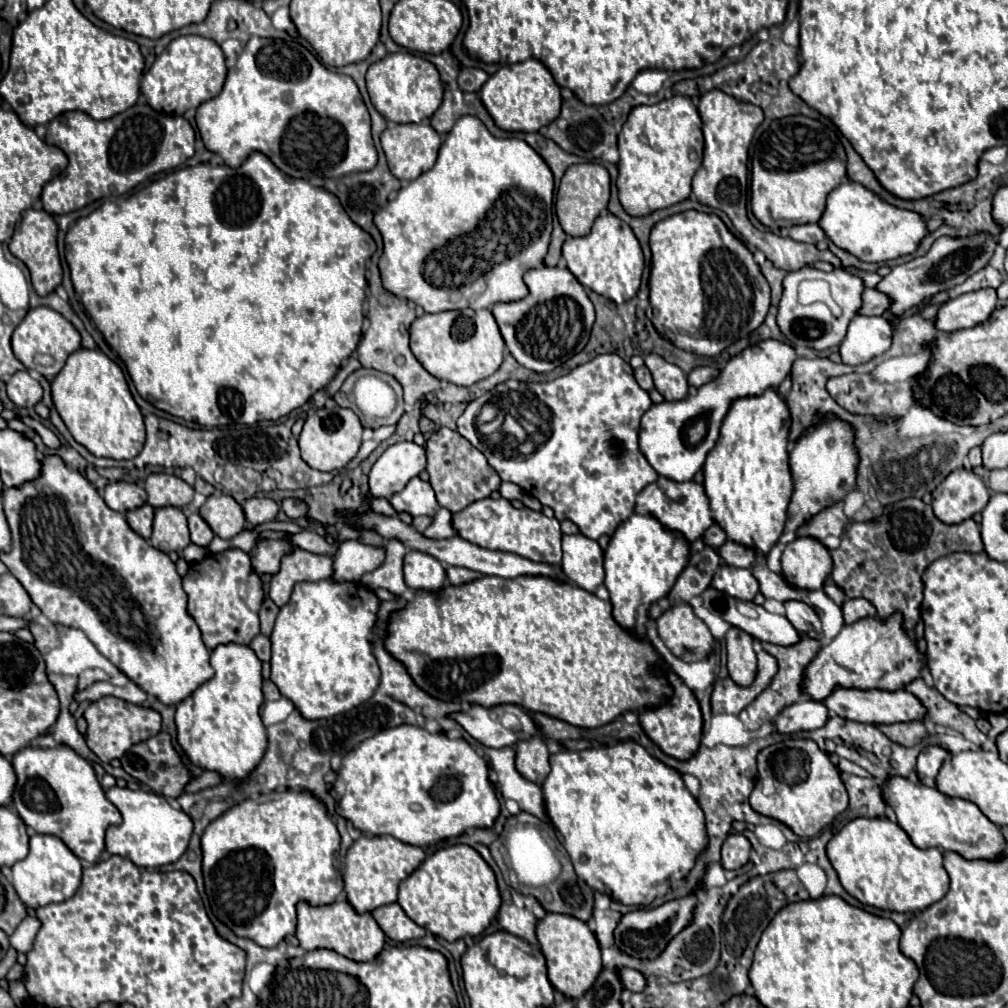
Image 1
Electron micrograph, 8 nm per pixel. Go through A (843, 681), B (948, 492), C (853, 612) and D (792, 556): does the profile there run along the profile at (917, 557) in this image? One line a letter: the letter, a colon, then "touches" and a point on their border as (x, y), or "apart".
A: touches (903, 619)
B: touches (943, 521)
C: touches (865, 599)
D: touches (832, 563)

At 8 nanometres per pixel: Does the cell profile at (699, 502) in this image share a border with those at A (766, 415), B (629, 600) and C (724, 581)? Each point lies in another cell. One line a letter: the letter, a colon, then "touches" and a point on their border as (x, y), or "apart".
A: touches (709, 503)
B: touches (657, 519)
C: apart

